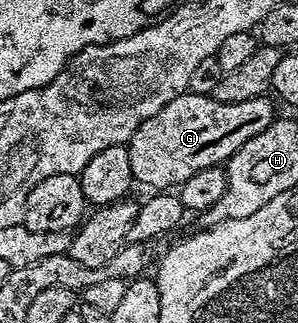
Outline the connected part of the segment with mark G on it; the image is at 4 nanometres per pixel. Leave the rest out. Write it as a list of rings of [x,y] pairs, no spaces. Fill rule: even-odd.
[[[190,90],[173,98],[153,118],[141,122],[141,126],[127,141],[131,179],[136,185],[148,184],[151,190],[163,190],[172,184],[178,185],[191,176],[192,170],[214,168],[222,165],[234,152],[241,150],[249,138],[261,134],[276,119],[275,108],[267,96],[258,96],[249,102],[217,102],[210,94],[202,96]]]

